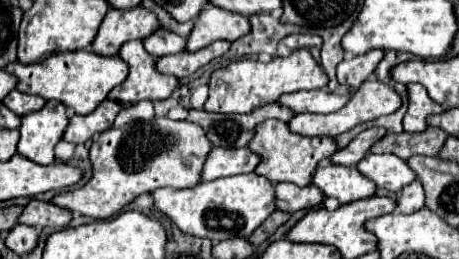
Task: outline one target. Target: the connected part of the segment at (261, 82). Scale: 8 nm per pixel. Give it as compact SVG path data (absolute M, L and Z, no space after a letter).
M307 49L293 51L289 57L275 57L269 63L261 63L257 59L241 59L213 71L209 81L209 99L203 109L209 113L251 113L261 105L277 103L285 93L295 93L301 89L321 89L327 83L327 75L315 63Z

